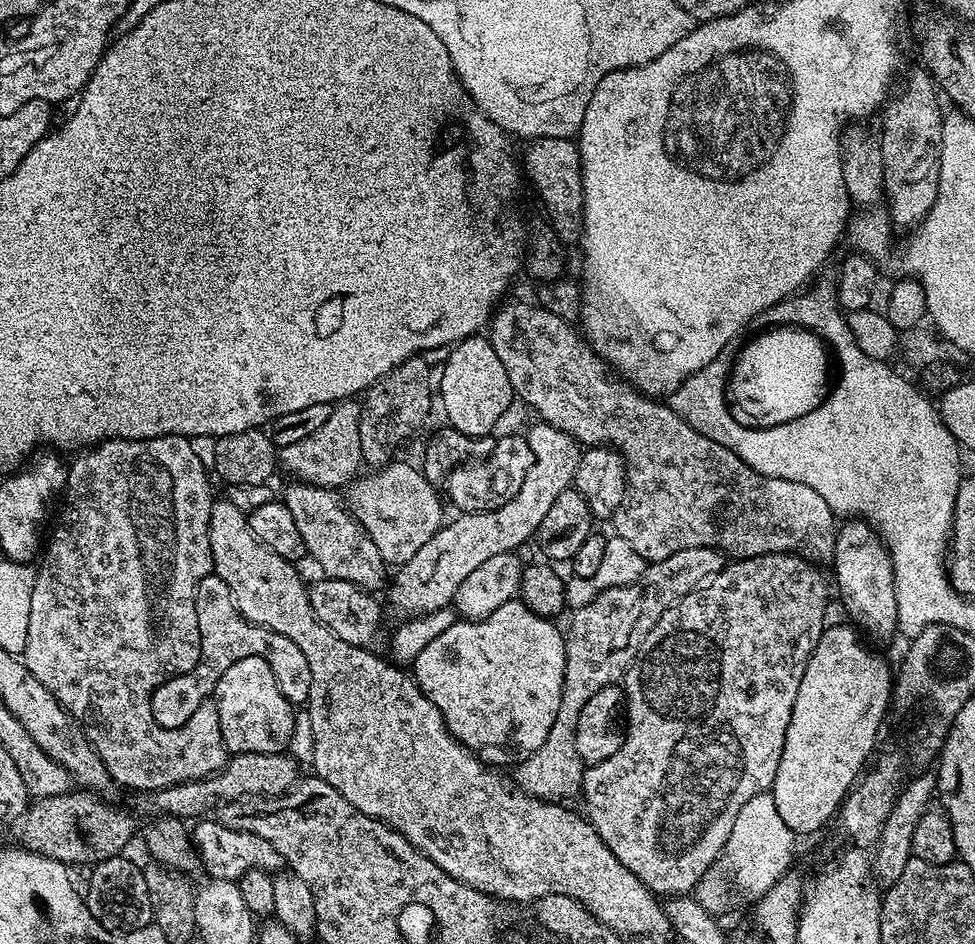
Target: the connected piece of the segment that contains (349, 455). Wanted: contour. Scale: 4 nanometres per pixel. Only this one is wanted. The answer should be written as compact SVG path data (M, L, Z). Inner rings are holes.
M355 399L339 401L333 407L326 426L314 430L314 434L302 438L299 442L293 442L292 445L279 449L279 467L285 468L292 478L305 484L343 489L343 484L347 485L361 471L359 470L360 459L364 456L364 440L360 437L362 435L361 415L361 405Z

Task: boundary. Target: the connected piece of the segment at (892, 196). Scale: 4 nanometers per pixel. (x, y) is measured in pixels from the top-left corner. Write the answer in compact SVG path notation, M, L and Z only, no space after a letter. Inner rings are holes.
M917 66L904 89L883 105L884 125L878 131L884 163L884 192L890 220L897 229L915 229L926 218L938 198L942 166L942 130L945 113L940 112L941 93L931 74ZM900 227L900 228L899 228Z

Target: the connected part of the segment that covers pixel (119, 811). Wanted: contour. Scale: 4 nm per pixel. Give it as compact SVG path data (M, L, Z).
M69 790L60 796L39 797L27 805L27 811L18 821L19 847L69 866L95 866L106 858L121 855L132 840L136 824L126 809L104 799L108 798L91 790Z

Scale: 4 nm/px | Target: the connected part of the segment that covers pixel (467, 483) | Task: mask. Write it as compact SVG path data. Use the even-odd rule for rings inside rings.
M504 436L492 445L492 452L483 458L465 462L448 473L446 489L452 504L461 513L498 510L510 502L522 490L522 482L532 465L532 451L527 439L520 436Z

